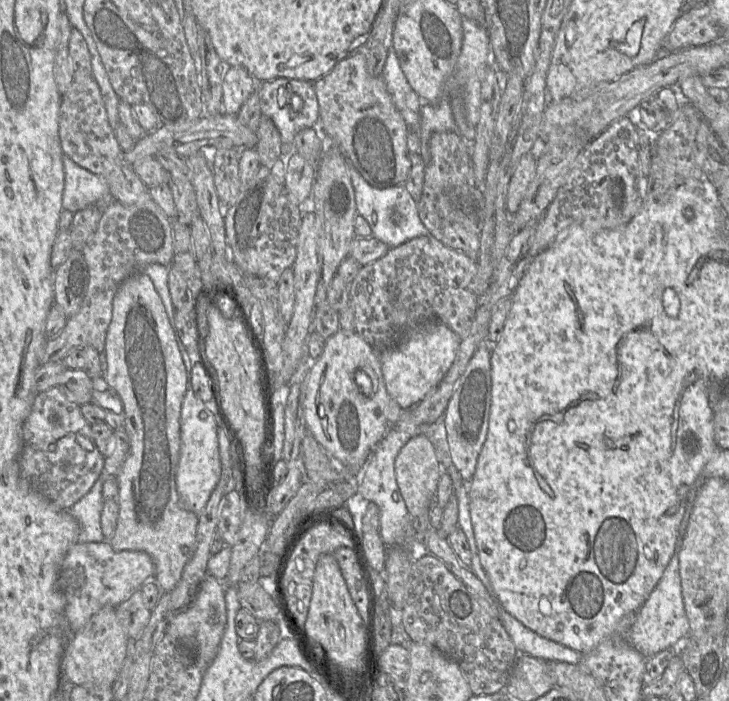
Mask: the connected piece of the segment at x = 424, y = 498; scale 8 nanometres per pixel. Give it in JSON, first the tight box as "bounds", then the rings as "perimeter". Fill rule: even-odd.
{"bounds":[394,435,441,517],"perimeter":[[[424,435],[414,436],[406,442],[395,458],[394,469],[397,485],[410,517],[416,517],[423,508],[436,505],[435,494],[441,476],[441,465],[433,445]]]}

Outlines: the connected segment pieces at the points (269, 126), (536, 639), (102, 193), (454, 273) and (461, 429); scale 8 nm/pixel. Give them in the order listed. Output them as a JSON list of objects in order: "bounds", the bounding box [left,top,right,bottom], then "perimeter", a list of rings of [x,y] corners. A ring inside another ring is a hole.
[{"bounds":[254,115,282,168],"perimeter":[[[262,115],[256,135],[258,141],[254,149],[258,154],[260,164],[270,168],[277,159],[282,157],[280,133],[273,121]]]},{"bounds":[471,553,582,664],"perimeter":[[[471,553],[471,571],[484,585],[487,593],[498,610],[498,617],[511,637],[519,654],[528,654],[543,661],[567,662],[578,664],[582,654],[558,642],[540,636],[524,626],[501,605],[489,578],[481,566],[478,553]]]},{"bounds":[62,154,110,213],"perimeter":[[[65,154],[62,160],[65,173],[63,209],[75,213],[110,197],[108,184],[103,178],[79,166]]]},{"bounds":[349,234,478,354],"perimeter":[[[430,234],[390,247],[376,261],[361,266],[349,284],[355,331],[379,354],[430,320],[440,320],[462,338],[478,306],[476,275],[475,259],[445,246]]]},{"bounds":[443,341,491,483],"perimeter":[[[485,341],[478,346],[457,381],[443,415],[451,461],[466,483],[475,473],[480,453],[487,439],[491,405],[491,344]]]}]

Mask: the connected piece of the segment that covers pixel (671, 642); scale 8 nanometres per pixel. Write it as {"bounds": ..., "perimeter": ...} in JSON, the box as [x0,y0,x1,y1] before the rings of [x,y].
{"bounds":[610,548,690,657],"perimeter":[[[676,548],[662,577],[635,615],[635,621],[630,630],[625,632],[624,635],[610,637],[629,638],[633,645],[632,647],[637,649],[643,656],[650,657],[663,650],[674,649],[685,640],[690,632],[689,621],[684,608]]]}

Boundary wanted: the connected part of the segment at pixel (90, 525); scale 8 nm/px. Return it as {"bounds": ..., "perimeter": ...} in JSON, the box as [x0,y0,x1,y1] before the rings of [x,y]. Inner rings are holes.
{"bounds":[68,468,116,543],"perimeter":[[[103,468],[101,475],[94,483],[92,488],[89,490],[89,492],[85,496],[83,496],[79,501],[77,501],[70,509],[68,509],[70,510],[70,514],[75,518],[79,525],[78,543],[100,543],[105,541],[101,527],[101,512],[103,509],[104,501],[102,498],[102,488],[104,481],[106,480],[106,478],[109,477],[116,476],[107,476],[106,473],[104,473]]]}

